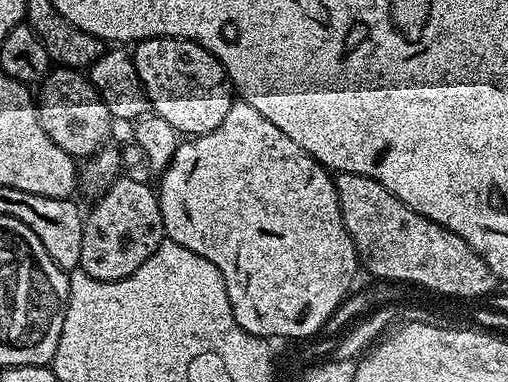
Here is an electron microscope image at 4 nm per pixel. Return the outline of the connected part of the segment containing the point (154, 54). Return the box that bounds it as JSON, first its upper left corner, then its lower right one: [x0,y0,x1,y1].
[131,36,235,138]

